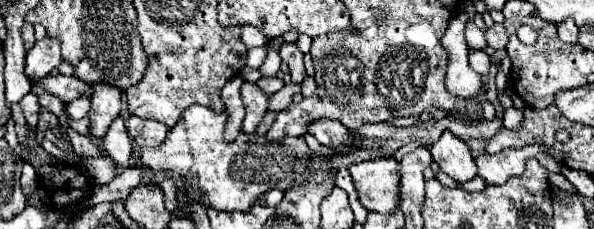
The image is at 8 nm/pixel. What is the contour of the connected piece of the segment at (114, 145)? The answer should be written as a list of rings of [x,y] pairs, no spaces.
[[[118,116],[110,130],[106,132],[106,136],[102,138],[104,140],[104,150],[106,154],[118,164],[118,172],[116,174],[122,174],[122,170],[128,166],[128,158],[132,154],[132,140],[128,136],[128,130],[126,130],[126,124],[124,124],[124,118]]]

